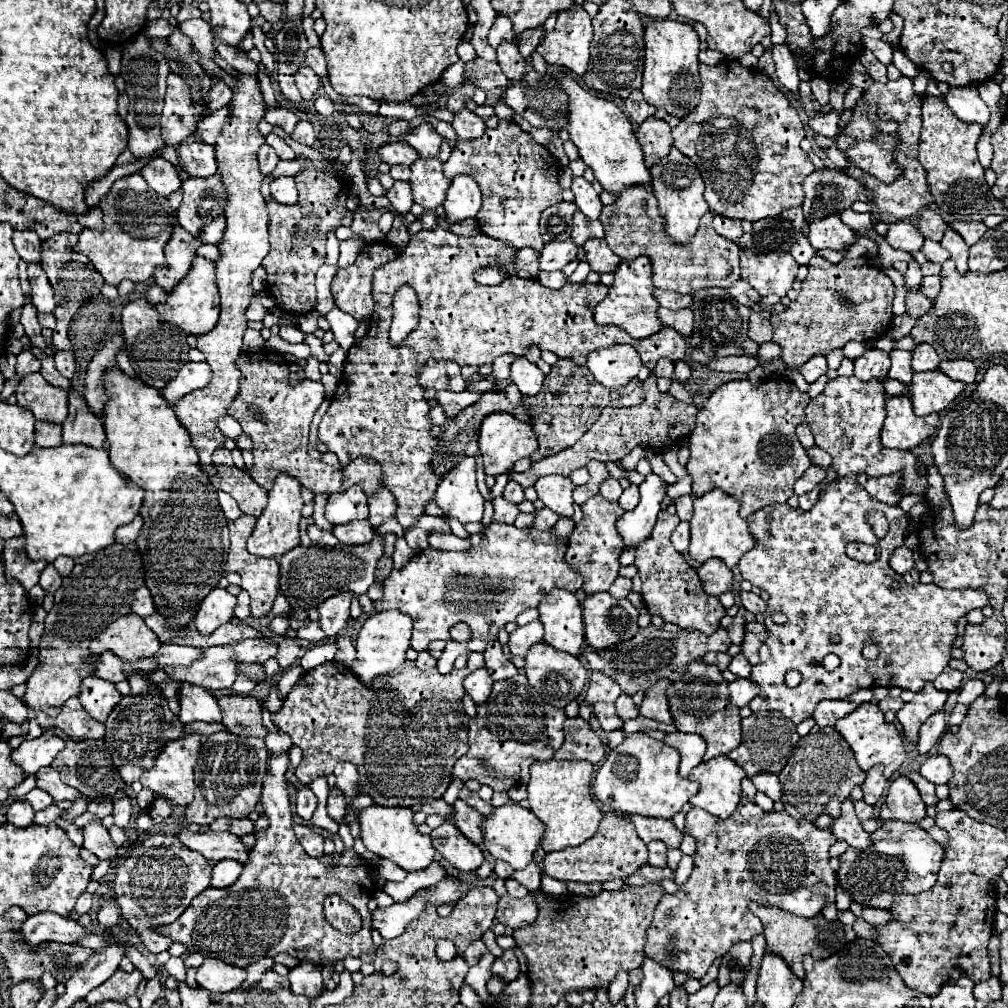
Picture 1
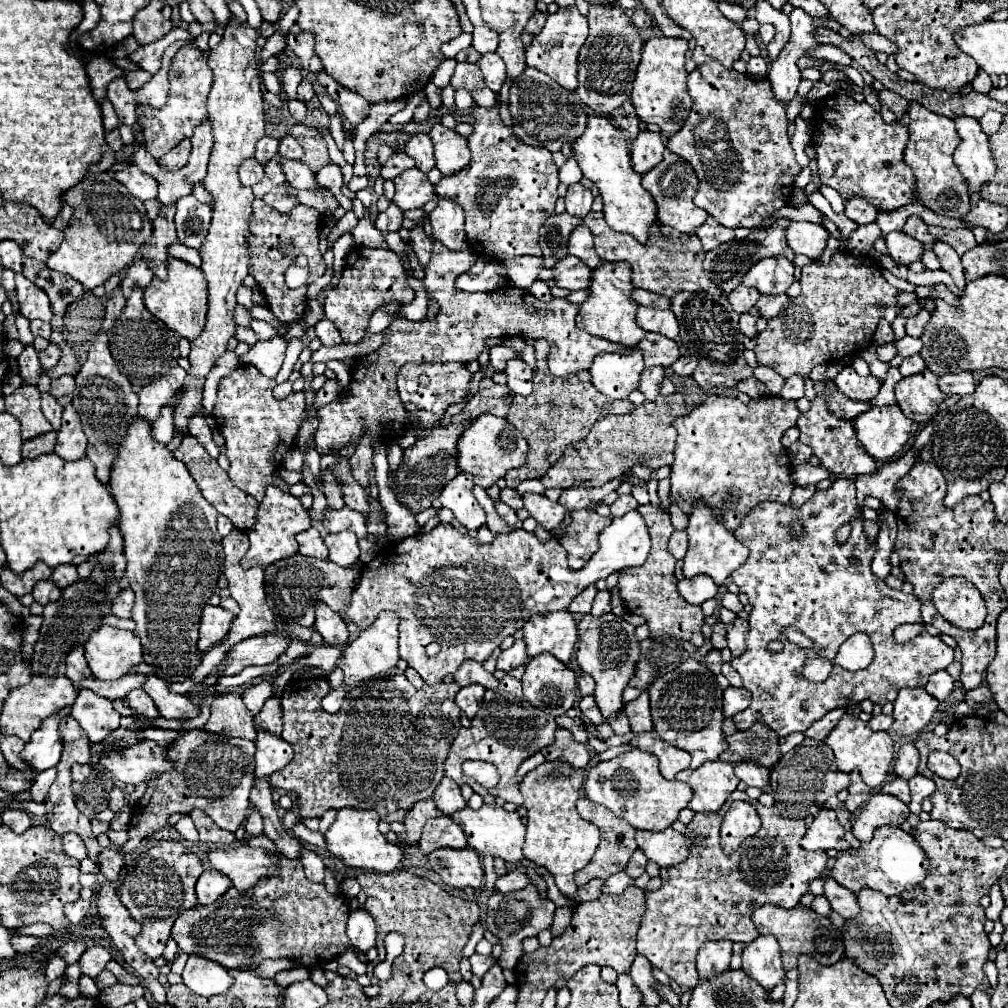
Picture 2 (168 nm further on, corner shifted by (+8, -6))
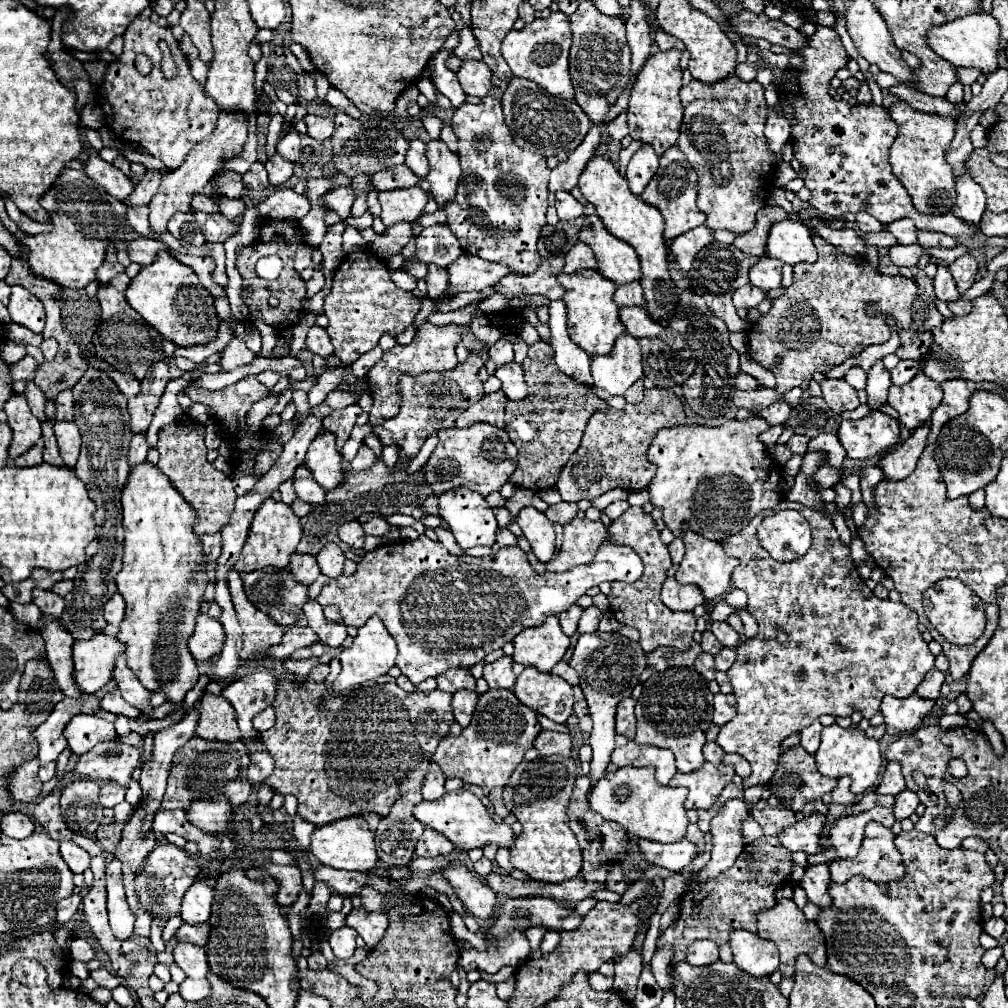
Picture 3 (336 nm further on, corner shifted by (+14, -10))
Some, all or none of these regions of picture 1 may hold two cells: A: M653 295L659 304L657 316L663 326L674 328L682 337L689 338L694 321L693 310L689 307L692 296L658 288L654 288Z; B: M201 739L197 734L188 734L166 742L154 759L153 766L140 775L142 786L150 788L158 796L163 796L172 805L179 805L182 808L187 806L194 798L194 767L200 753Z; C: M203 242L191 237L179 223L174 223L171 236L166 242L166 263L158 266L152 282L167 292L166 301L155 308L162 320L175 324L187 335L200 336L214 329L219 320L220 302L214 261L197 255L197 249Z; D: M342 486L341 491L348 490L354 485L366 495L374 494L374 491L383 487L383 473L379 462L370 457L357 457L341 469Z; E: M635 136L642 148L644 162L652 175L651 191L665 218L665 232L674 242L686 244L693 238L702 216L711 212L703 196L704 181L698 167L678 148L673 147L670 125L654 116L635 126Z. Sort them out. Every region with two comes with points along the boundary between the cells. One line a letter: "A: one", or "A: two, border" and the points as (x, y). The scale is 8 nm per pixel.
A: two, border (659, 307), (669, 309), (688, 307)
B: one
C: two, border (197, 255), (191, 261), (185, 276), (167, 292)
D: one
E: two, border (672, 146), (666, 155), (648, 168)

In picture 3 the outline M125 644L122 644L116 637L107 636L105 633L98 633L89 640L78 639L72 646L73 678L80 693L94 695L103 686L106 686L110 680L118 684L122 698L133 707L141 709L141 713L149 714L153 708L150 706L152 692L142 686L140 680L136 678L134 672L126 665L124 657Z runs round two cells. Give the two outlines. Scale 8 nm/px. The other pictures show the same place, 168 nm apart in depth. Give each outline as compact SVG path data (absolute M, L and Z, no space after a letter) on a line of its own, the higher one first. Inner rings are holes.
M98 633L89 640L74 641L72 646L73 678L80 693L94 695L95 692L106 686L113 679L112 672L116 656L123 654L124 650L125 644L122 644L116 637L107 636L105 633Z
M124 653L116 656L112 678L118 684L117 688L128 704L141 709L143 714L149 714L153 710L149 704L153 693L144 688L134 672L128 668Z

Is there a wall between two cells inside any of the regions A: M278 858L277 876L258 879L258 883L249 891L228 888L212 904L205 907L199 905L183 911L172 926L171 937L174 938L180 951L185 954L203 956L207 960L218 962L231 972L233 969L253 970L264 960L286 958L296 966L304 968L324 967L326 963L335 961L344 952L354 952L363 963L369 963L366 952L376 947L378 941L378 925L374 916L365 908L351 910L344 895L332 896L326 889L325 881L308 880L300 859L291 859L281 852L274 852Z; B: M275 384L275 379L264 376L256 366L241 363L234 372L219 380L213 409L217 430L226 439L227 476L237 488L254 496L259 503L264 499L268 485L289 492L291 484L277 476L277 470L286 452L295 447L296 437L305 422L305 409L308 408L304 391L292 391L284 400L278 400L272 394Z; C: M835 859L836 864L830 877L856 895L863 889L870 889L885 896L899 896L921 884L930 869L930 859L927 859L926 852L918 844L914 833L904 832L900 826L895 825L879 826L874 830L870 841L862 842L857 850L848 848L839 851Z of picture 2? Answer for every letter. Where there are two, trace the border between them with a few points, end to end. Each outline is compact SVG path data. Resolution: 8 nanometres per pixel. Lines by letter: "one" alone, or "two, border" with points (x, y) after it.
A: two, border (351, 910), (347, 917), (345, 931), (349, 941), (357, 949), (365, 953)
B: one
C: one

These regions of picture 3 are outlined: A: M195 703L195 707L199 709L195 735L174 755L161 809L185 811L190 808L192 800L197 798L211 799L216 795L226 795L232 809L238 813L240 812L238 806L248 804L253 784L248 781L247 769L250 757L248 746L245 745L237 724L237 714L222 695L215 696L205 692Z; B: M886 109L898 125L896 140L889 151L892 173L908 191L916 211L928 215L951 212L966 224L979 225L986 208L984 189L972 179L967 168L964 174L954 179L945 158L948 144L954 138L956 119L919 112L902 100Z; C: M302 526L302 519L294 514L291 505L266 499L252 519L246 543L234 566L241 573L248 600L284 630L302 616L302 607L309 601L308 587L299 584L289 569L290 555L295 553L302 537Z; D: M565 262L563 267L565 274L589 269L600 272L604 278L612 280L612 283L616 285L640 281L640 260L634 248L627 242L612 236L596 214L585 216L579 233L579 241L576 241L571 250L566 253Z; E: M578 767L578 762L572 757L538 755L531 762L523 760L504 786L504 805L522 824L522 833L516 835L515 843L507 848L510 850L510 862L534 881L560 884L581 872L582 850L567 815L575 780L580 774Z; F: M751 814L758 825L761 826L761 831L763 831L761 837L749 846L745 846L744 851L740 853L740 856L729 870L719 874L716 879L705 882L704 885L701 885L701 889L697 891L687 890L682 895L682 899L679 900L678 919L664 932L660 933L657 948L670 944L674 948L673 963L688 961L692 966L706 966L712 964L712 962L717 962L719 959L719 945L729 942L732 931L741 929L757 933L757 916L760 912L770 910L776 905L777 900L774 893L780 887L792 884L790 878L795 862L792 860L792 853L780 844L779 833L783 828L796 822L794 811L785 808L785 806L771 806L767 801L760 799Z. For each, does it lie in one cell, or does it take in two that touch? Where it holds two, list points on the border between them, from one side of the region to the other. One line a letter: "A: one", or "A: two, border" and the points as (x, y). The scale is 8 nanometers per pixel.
A: two, border (194, 735), (219, 741), (242, 739)
B: two, border (955, 179), (956, 195), (951, 205), (951, 211)
C: two, border (288, 567), (266, 566), (254, 571), (241, 573)
D: two, border (579, 241), (581, 240), (593, 253), (597, 270)
E: one
F: two, border (718, 945), (711, 939), (696, 939), (686, 950), (686, 960)

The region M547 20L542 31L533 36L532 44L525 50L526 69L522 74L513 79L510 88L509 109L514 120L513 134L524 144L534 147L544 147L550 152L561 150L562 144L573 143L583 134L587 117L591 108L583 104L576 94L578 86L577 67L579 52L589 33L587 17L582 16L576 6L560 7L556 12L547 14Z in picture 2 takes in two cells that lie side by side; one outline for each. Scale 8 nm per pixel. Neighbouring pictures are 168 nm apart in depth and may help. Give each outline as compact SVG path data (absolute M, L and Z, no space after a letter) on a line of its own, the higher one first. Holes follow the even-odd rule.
M576 6L560 7L547 14L542 31L533 36L532 44L525 50L526 65L536 68L560 84L562 88L576 91L578 86L577 67L579 52L589 33L587 17L582 16Z
M528 65L513 81L509 94L509 112L514 120L513 134L516 138L524 144L544 147L552 153L561 150L562 144L566 142L575 142L583 134L591 108L583 104L575 91L562 88L550 76Z

